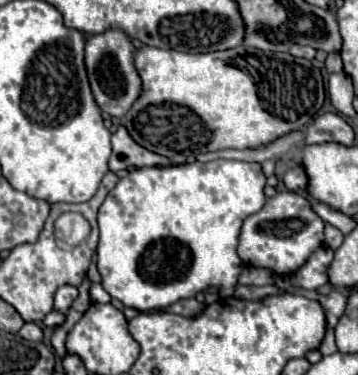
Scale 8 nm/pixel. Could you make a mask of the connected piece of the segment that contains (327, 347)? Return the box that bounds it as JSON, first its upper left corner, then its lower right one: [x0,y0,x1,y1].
[320,328,338,356]

